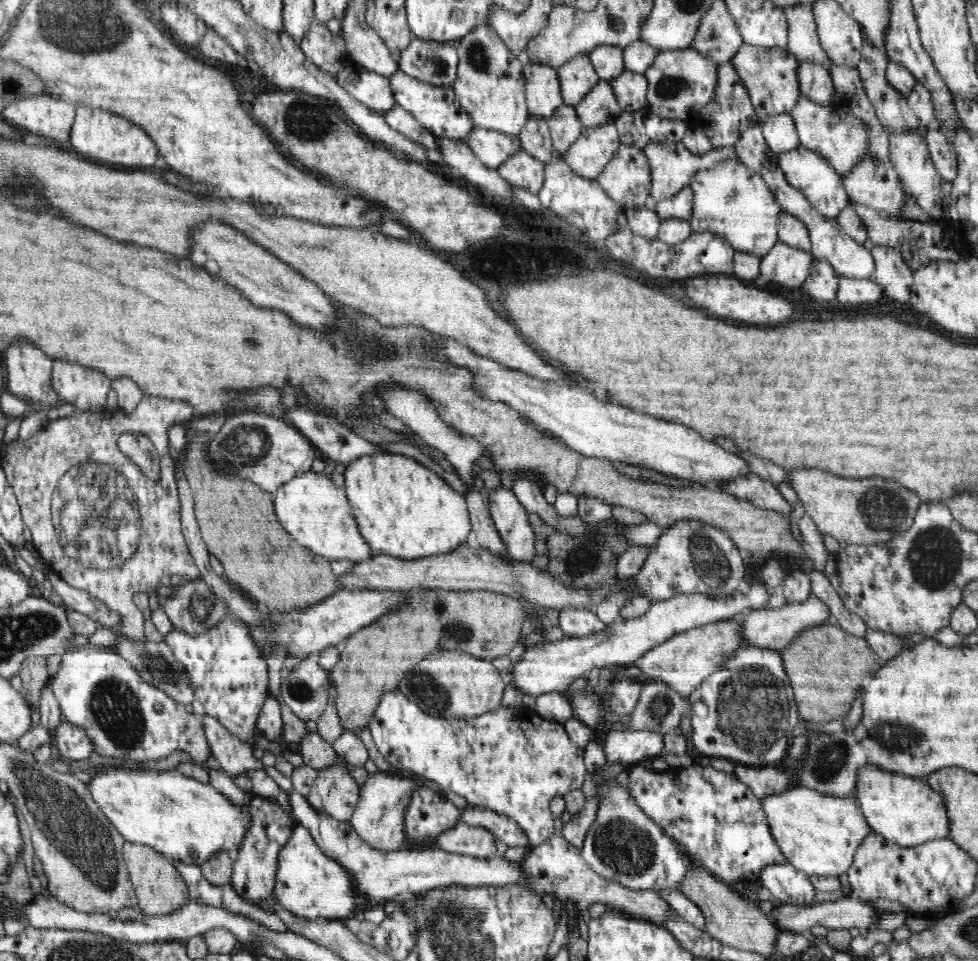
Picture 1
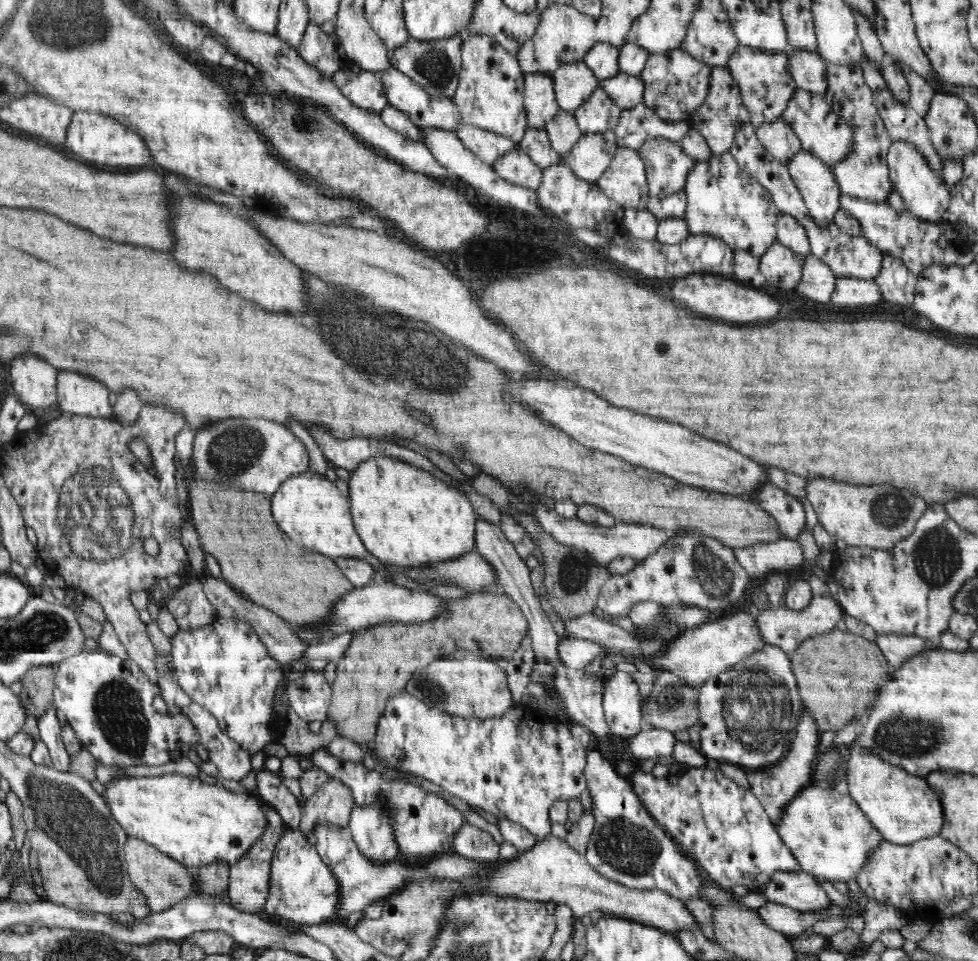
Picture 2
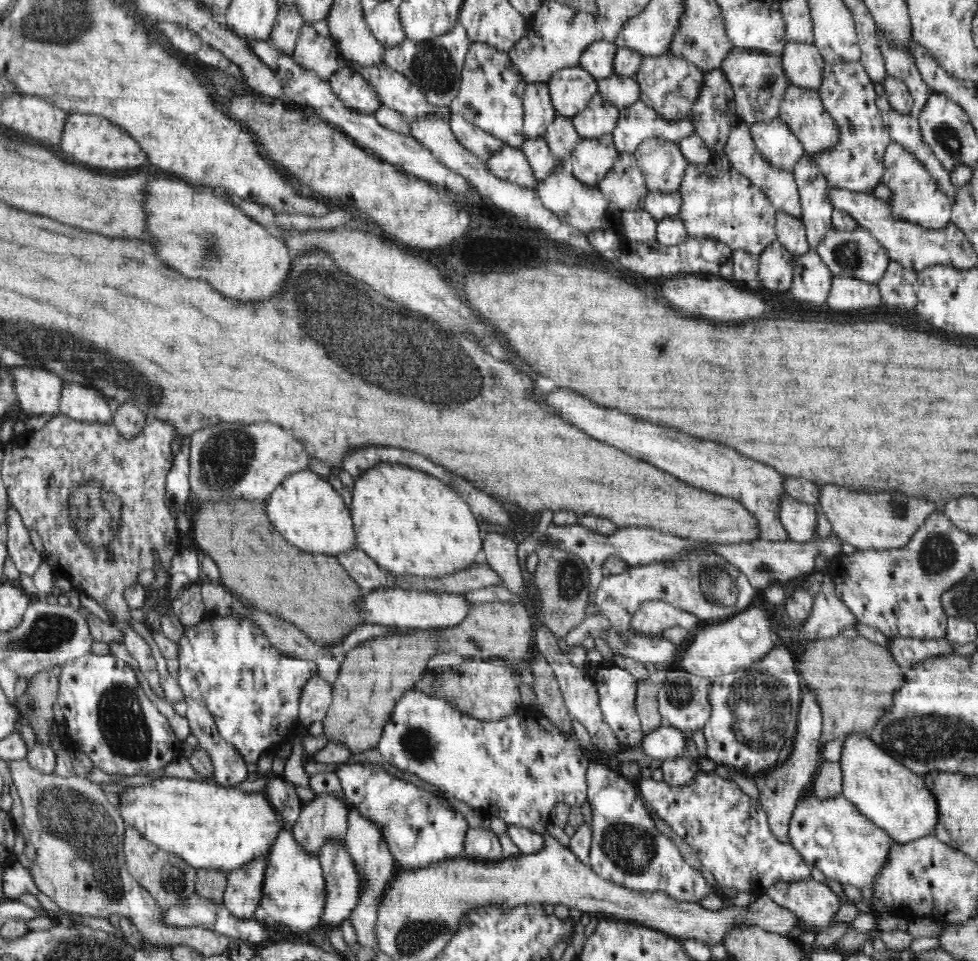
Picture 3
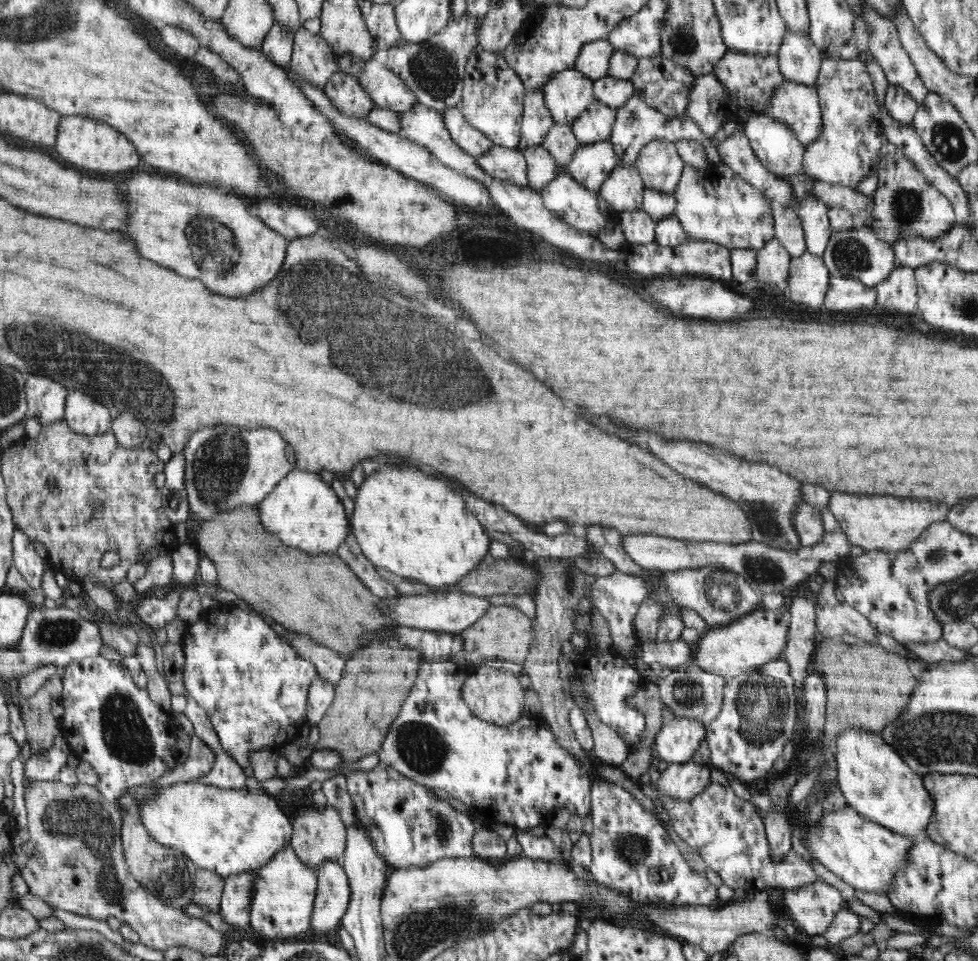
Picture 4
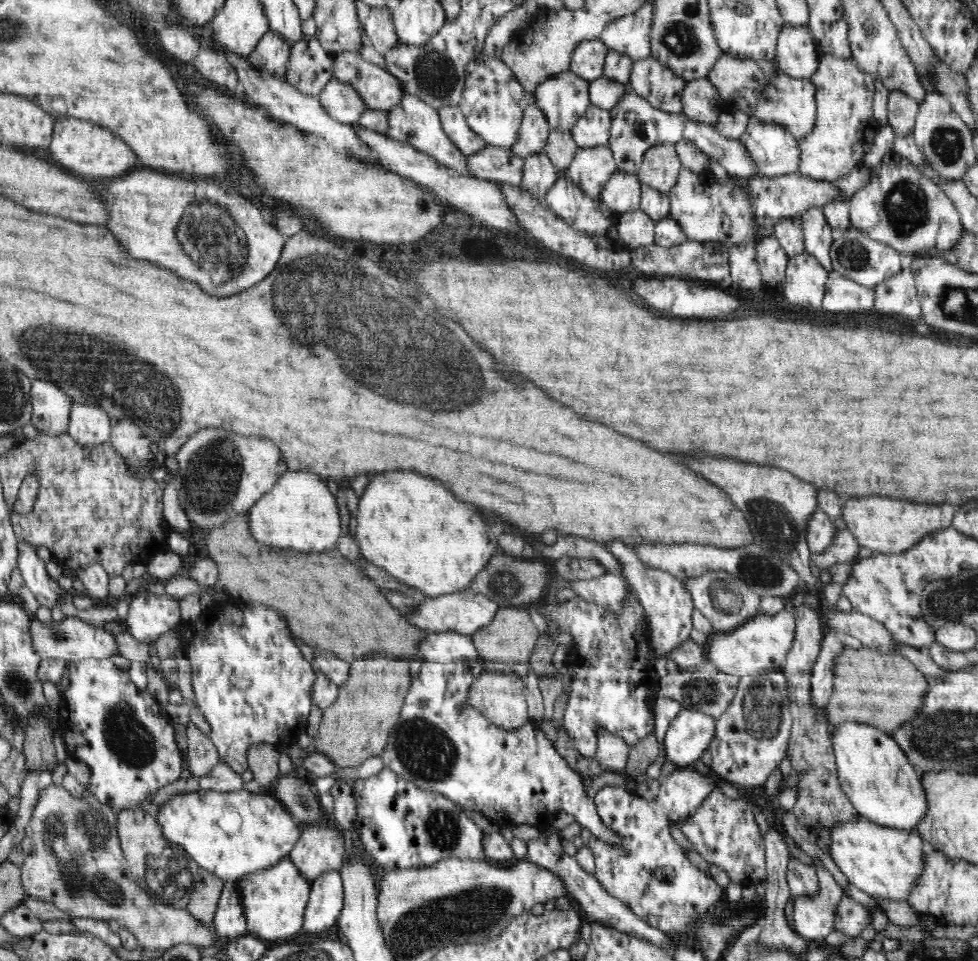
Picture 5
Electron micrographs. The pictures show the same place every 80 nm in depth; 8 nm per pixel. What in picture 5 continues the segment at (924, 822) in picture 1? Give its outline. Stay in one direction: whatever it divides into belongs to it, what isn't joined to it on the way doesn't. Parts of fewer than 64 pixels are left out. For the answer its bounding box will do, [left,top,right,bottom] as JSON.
[831,722,925,831]

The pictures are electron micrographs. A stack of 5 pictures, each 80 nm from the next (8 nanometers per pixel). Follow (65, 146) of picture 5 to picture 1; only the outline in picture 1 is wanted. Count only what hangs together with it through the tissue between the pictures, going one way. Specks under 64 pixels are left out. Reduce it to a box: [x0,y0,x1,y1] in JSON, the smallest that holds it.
[69,105,160,166]

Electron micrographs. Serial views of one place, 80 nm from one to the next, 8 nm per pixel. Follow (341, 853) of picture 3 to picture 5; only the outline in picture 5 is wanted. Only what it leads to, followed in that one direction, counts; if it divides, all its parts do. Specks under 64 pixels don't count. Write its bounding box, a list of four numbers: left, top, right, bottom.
[303,871,344,933]

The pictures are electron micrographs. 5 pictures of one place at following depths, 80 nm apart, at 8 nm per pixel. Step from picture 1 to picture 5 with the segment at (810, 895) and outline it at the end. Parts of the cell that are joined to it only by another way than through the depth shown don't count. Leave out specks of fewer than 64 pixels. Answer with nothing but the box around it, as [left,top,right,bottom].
[794,862,844,940]

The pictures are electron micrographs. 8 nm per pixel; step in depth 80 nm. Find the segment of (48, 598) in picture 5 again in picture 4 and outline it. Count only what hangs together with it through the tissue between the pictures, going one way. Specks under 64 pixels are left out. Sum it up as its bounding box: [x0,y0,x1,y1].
[12,528,45,588]

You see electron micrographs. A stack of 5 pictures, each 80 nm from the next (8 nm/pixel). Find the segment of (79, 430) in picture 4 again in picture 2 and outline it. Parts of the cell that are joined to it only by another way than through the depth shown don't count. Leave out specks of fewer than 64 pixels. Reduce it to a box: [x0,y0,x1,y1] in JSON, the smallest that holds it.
[56,370,113,418]

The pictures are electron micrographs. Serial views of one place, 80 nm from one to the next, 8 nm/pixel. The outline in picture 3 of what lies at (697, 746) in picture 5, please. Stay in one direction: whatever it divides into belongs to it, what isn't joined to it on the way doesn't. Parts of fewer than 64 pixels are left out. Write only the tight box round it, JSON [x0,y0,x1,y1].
[641,725,686,762]

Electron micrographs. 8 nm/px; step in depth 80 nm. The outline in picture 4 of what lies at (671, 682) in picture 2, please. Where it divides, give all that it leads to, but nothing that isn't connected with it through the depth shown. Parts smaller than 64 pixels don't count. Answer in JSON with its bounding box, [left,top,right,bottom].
[656,663,726,726]

